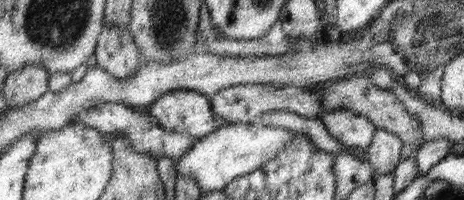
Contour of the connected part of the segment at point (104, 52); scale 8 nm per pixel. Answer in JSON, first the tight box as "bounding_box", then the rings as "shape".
{"bounding_box":[95,25,143,79],"shape":[[[104,25],[95,54],[97,64],[119,79],[127,79],[135,73],[143,60],[141,49],[129,27]]]}

